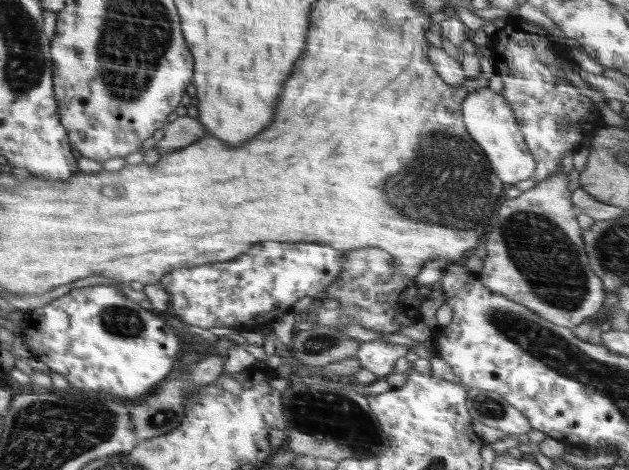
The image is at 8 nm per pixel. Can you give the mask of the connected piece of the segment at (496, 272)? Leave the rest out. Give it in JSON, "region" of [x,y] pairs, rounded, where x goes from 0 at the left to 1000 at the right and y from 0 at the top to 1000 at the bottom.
{"region":[[[892,351],[876,377],[855,385],[849,398],[830,406],[824,419],[800,421],[792,436],[792,472],[785,477],[785,491],[765,517],[776,534],[773,549],[768,551],[769,568],[754,587],[766,609],[773,609],[784,623],[798,626],[808,638],[838,651],[855,672],[909,702],[954,670],[962,617],[954,591],[938,570],[936,547],[928,526],[927,491],[916,468],[919,443],[908,428],[903,387],[903,370],[897,368]]]}

